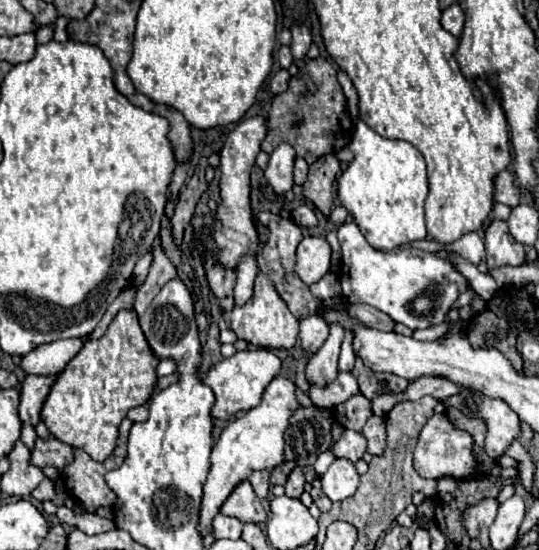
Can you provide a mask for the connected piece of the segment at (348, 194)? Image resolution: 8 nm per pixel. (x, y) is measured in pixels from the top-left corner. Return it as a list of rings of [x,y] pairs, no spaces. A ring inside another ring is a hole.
[[[352,118],[352,122],[354,134],[348,146],[354,152],[354,160],[338,180],[340,204],[352,214],[372,248],[396,250],[404,244],[426,240],[424,202],[428,180],[422,154],[410,142],[382,138],[360,118]]]

